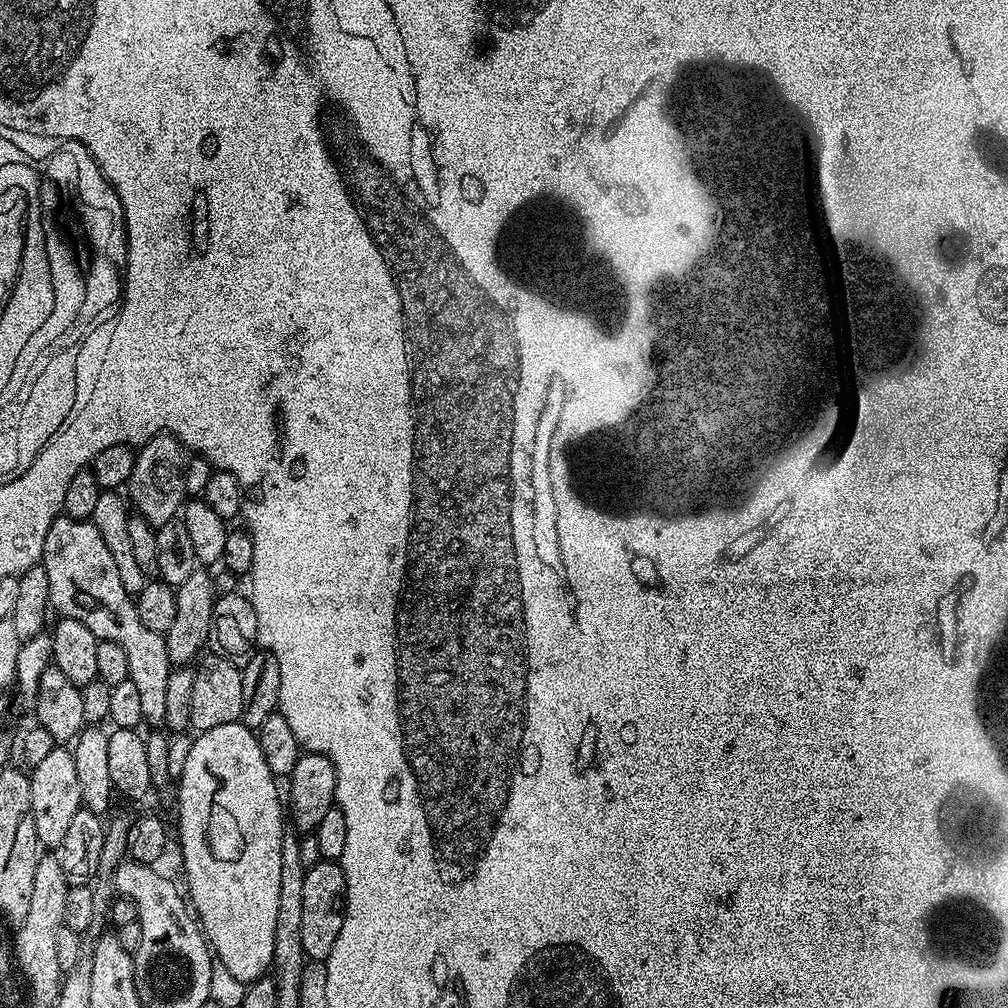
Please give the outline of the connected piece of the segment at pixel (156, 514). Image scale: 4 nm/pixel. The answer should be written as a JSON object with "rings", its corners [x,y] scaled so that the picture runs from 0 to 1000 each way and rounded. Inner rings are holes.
{"rings":[[[159,430],[136,445],[132,469],[125,481],[125,490],[130,503],[154,524],[174,515],[184,499],[186,457],[182,440],[171,430]]]}

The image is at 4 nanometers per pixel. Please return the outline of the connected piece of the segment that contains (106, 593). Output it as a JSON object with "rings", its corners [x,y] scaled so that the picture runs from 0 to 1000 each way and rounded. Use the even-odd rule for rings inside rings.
{"rings":[[[63,510],[46,526],[42,559],[46,573],[50,573],[50,599],[60,606],[61,612],[68,611],[81,621],[89,621],[96,635],[117,637],[125,645],[129,657],[127,674],[137,681],[137,693],[141,699],[144,715],[151,720],[163,718],[165,712],[165,673],[169,673],[173,660],[165,649],[162,630],[149,621],[141,621],[137,613],[135,596],[121,581],[117,573],[117,561],[105,543],[101,530],[90,516],[74,516]]]}

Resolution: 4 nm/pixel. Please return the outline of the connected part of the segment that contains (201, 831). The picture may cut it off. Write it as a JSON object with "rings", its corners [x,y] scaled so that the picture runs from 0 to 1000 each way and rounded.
{"rings":[[[237,716],[233,718],[225,718],[224,720],[212,720],[212,724],[207,726],[197,727],[191,733],[188,740],[188,748],[185,748],[185,760],[181,760],[181,768],[177,771],[177,786],[179,782],[179,849],[183,852],[183,865],[187,868],[187,881],[185,880],[185,889],[188,894],[189,900],[192,902],[192,908],[212,945],[213,951],[231,968],[234,972],[239,972],[239,977],[245,978],[252,972],[259,971],[263,967],[262,963],[267,963],[270,960],[270,951],[272,950],[272,918],[276,915],[276,883],[280,883],[280,835],[282,834],[282,827],[284,824],[284,806],[278,803],[278,794],[280,798],[280,786],[274,783],[276,778],[275,771],[271,770],[268,760],[264,760],[264,752],[260,752],[260,740],[256,740],[256,732],[251,723],[246,722],[244,719]]]}

